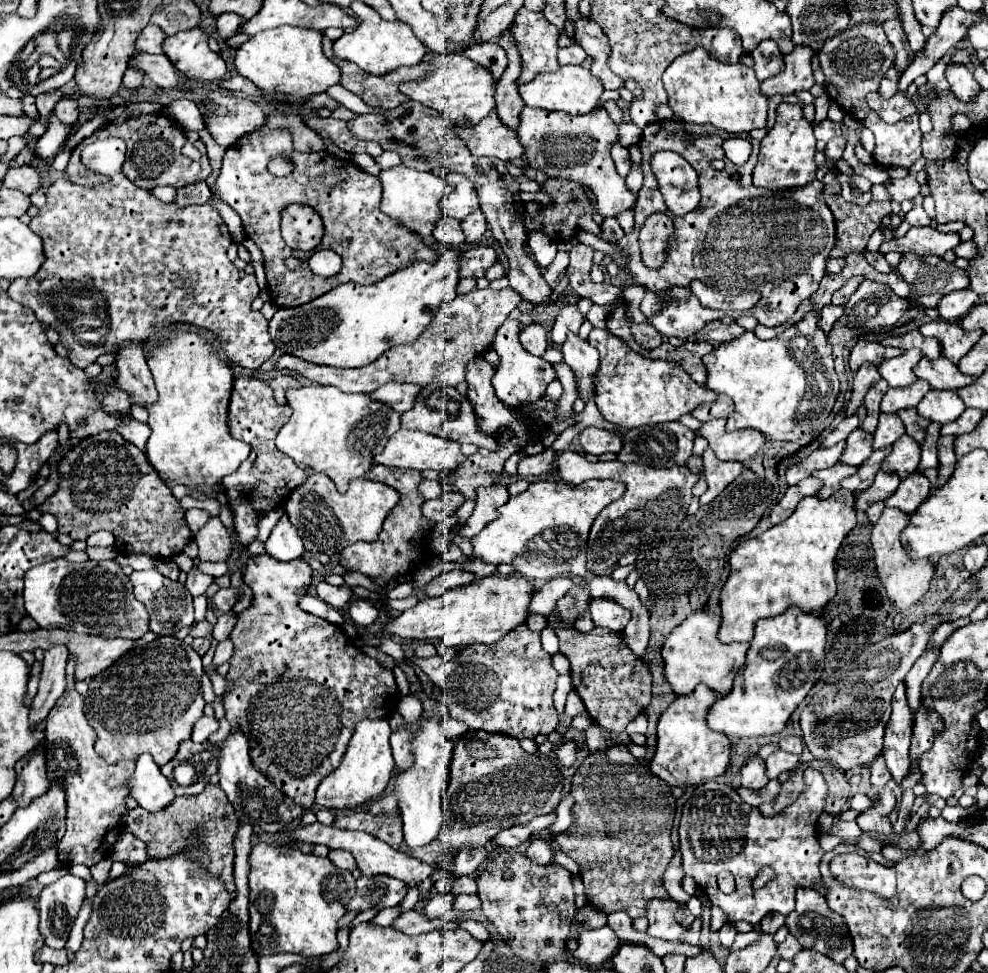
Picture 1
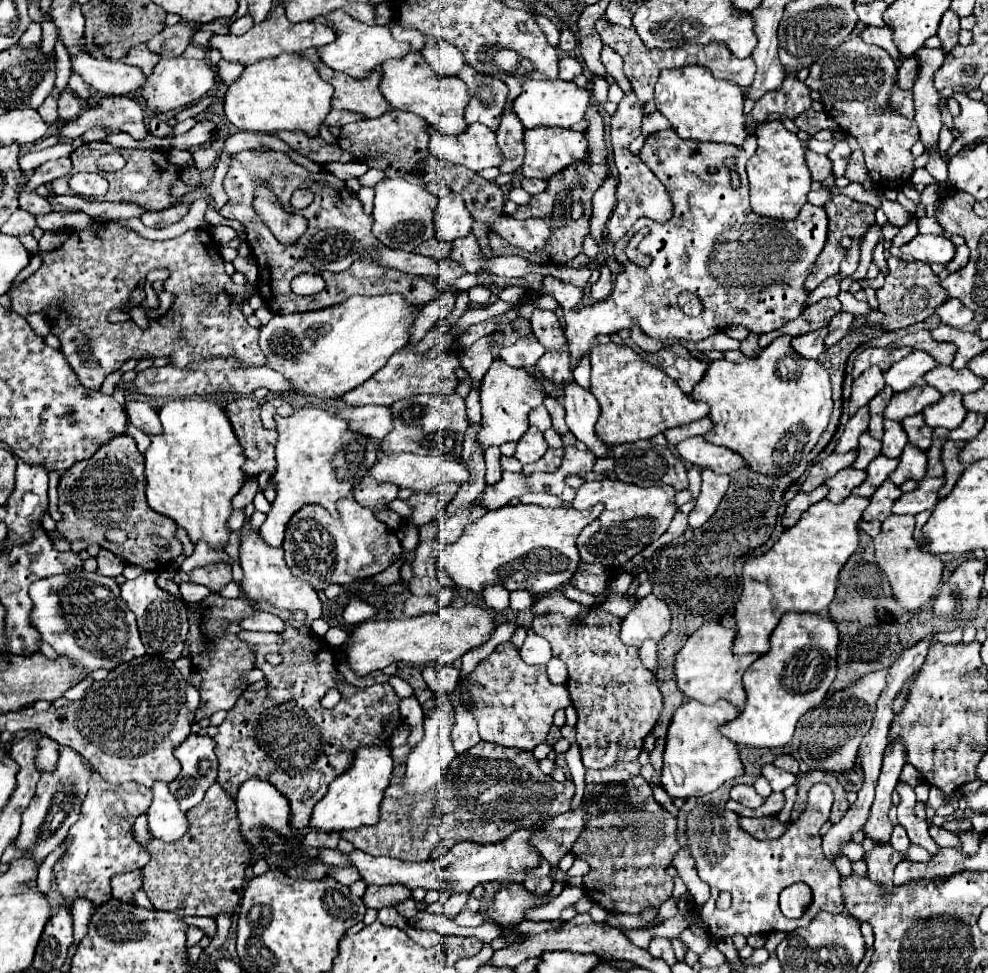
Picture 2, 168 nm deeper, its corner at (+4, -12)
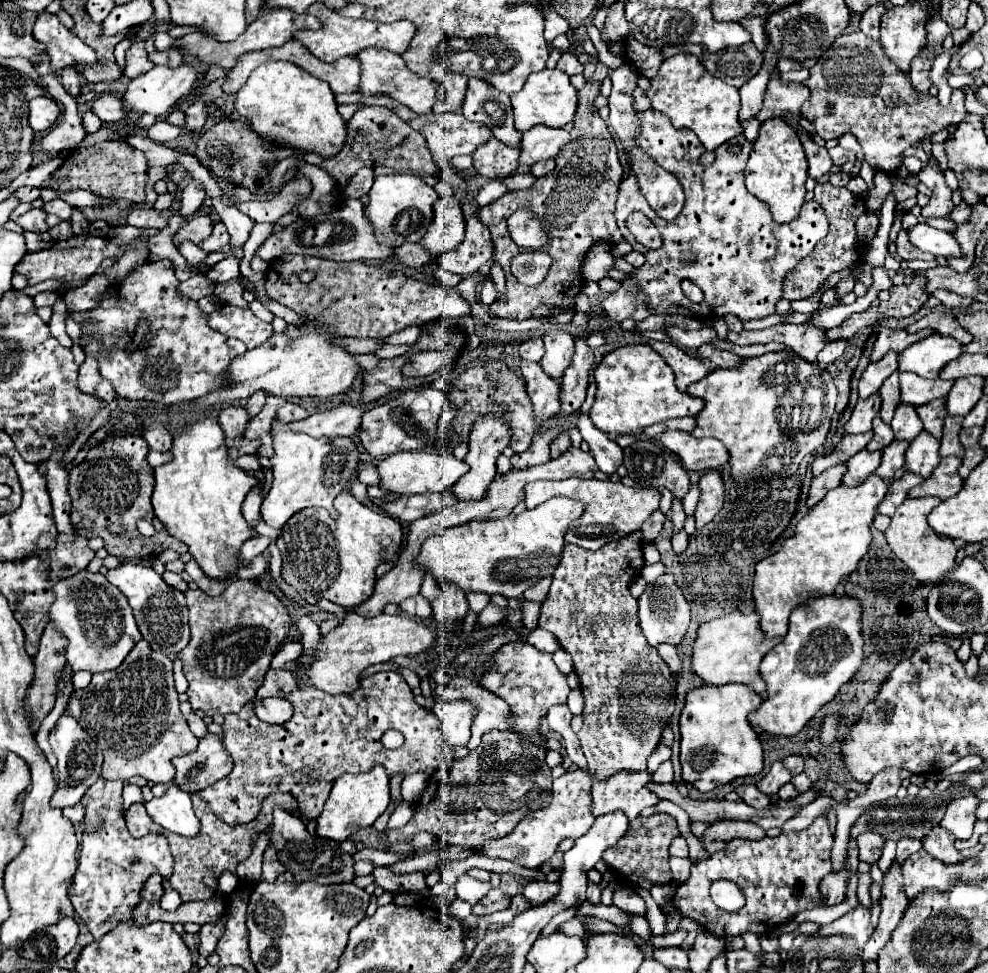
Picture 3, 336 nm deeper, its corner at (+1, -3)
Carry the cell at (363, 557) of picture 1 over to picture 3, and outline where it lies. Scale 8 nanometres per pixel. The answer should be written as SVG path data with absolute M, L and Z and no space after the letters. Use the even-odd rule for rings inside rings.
M374 464L364 466L364 468L360 470L360 474L358 474L358 482L366 484L366 486L378 486L380 476L378 476L378 472L376 472L376 466L374 466Z

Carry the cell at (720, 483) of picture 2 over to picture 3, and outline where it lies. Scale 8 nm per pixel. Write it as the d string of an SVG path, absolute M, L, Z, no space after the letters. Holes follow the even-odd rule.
M708 470L700 478L698 486L702 494L700 494L694 518L696 518L696 528L702 528L704 524L714 520L714 516L720 512L724 504L724 482L722 482L720 470Z

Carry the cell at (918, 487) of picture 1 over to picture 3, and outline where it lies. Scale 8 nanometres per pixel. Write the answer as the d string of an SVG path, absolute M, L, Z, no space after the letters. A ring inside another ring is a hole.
M950 456L948 460L940 460L940 464L934 468L932 476L924 480L922 484L914 486L908 492L908 498L922 498L922 496L934 496L940 500L948 500L962 488L962 478L956 476L956 468L960 466L960 460Z

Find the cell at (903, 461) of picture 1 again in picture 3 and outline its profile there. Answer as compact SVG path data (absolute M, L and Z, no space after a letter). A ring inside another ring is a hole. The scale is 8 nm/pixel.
M920 432L906 450L906 470L928 478L934 466L940 462L938 448L940 448L940 442L932 434Z

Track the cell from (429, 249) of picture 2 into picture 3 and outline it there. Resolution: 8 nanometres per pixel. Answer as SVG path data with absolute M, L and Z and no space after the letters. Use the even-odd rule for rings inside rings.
M406 242L400 248L396 248L394 254L406 266L422 266L422 264L428 264L434 258L432 252L428 252L420 242Z

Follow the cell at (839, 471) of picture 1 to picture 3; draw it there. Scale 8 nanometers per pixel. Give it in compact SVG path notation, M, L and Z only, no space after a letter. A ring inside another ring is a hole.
M860 450L858 454L854 454L854 456L846 462L848 472L846 472L844 478L842 478L842 484L848 486L848 488L856 488L856 486L862 484L878 466L880 466L880 452Z

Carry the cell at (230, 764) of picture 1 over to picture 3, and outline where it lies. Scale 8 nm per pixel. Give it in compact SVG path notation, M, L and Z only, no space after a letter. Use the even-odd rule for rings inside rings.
M280 804L274 806L274 820L268 828L270 846L278 852L278 860L292 872L294 880L300 884L304 880L314 880L318 884L334 884L334 882L352 882L354 880L354 860L350 854L344 854L338 842L328 838L318 838L308 834L306 824L294 816L292 812L284 810Z

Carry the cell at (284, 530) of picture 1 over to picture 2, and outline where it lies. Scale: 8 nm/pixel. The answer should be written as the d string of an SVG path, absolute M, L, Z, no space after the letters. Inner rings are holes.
M303 407L291 417L275 417L277 423L277 471L271 477L277 497L271 503L265 523L259 533L271 547L283 545L283 533L287 521L305 505L323 505L333 517L339 515L335 503L341 497L349 497L357 481L361 481L377 461L379 441L353 433L343 419L337 419L331 411L317 407Z

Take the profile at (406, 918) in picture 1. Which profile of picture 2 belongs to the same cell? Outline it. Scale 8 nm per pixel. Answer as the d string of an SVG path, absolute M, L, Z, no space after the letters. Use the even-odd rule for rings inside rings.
M464 908L456 916L456 923L464 927L476 927L483 923L483 915L480 911L473 912L469 908Z

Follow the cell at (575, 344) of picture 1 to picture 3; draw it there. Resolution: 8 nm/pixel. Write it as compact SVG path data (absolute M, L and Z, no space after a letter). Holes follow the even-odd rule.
M580 412L576 418L576 426L578 426L584 442L590 446L590 452L596 460L596 466L604 474L616 472L616 468L622 464L622 448L614 440L610 440L608 434L604 434L602 430L598 430L592 424L590 414Z

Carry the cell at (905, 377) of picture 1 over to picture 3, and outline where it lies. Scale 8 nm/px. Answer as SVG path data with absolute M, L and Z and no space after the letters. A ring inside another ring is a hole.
M930 334L898 354L898 372L914 372L924 378L938 378L938 372L960 354L960 342L952 340L950 336Z

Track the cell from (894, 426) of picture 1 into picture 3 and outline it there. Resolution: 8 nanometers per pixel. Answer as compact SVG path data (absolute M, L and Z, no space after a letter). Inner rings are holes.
M898 404L896 408L896 414L892 418L892 430L894 430L894 438L896 440L906 440L906 442L912 442L922 430L922 422L916 414L916 408L908 406L908 404Z

